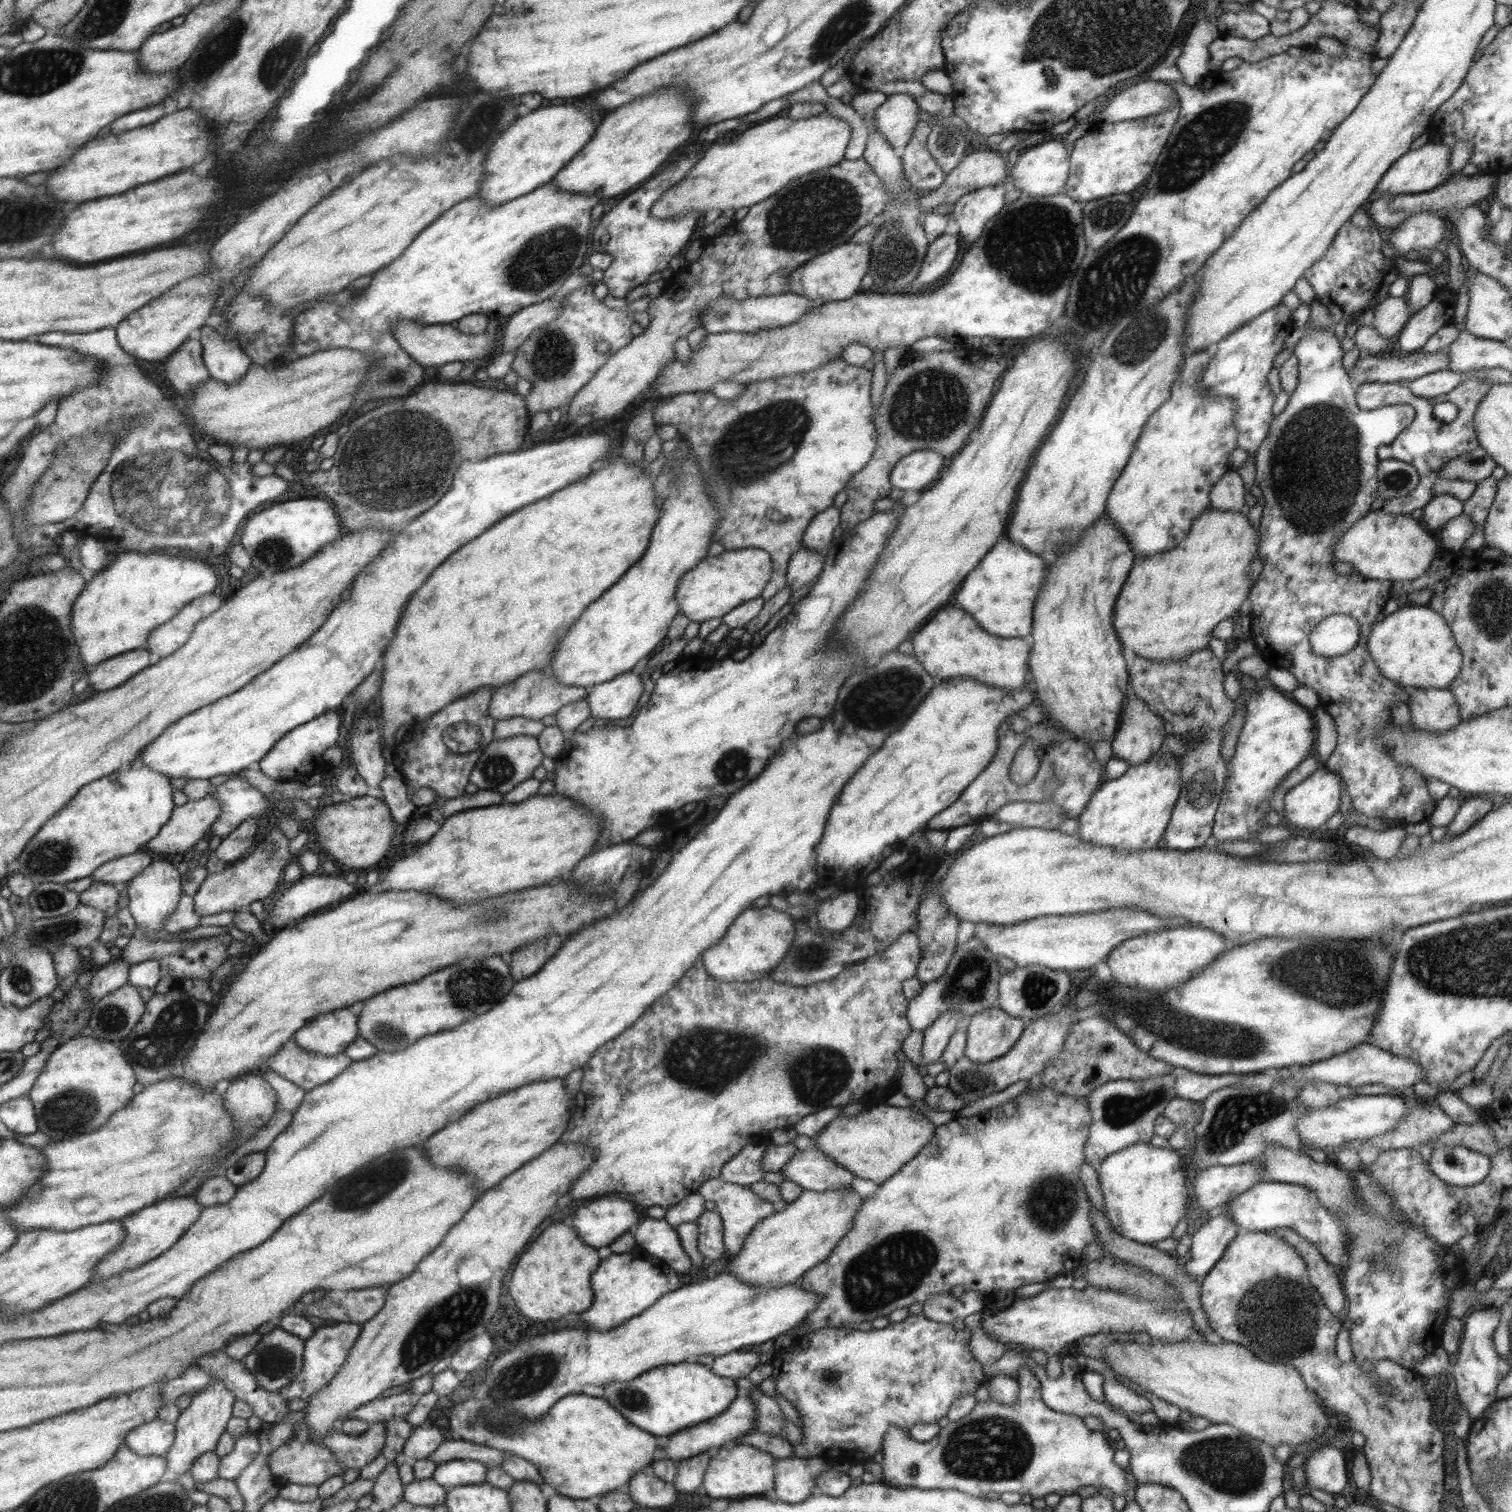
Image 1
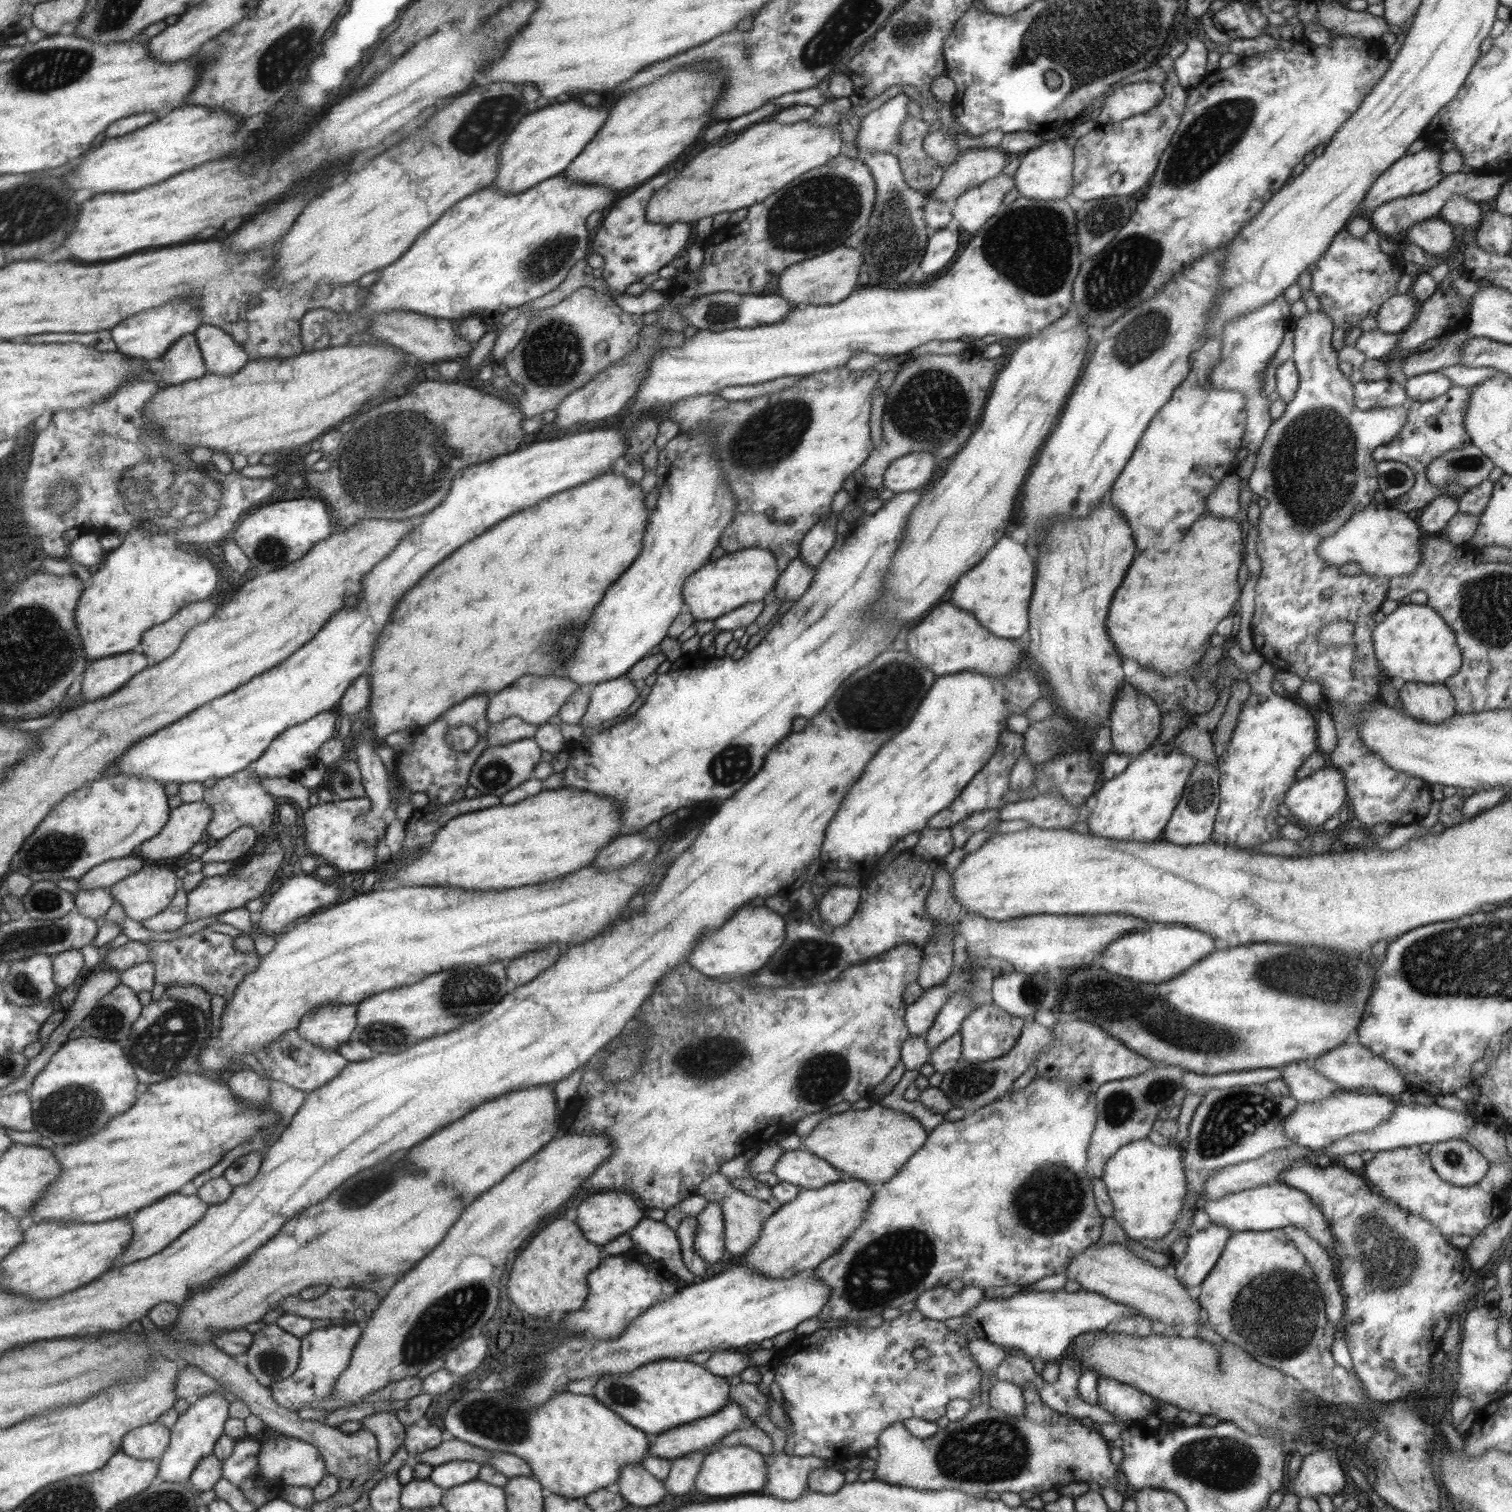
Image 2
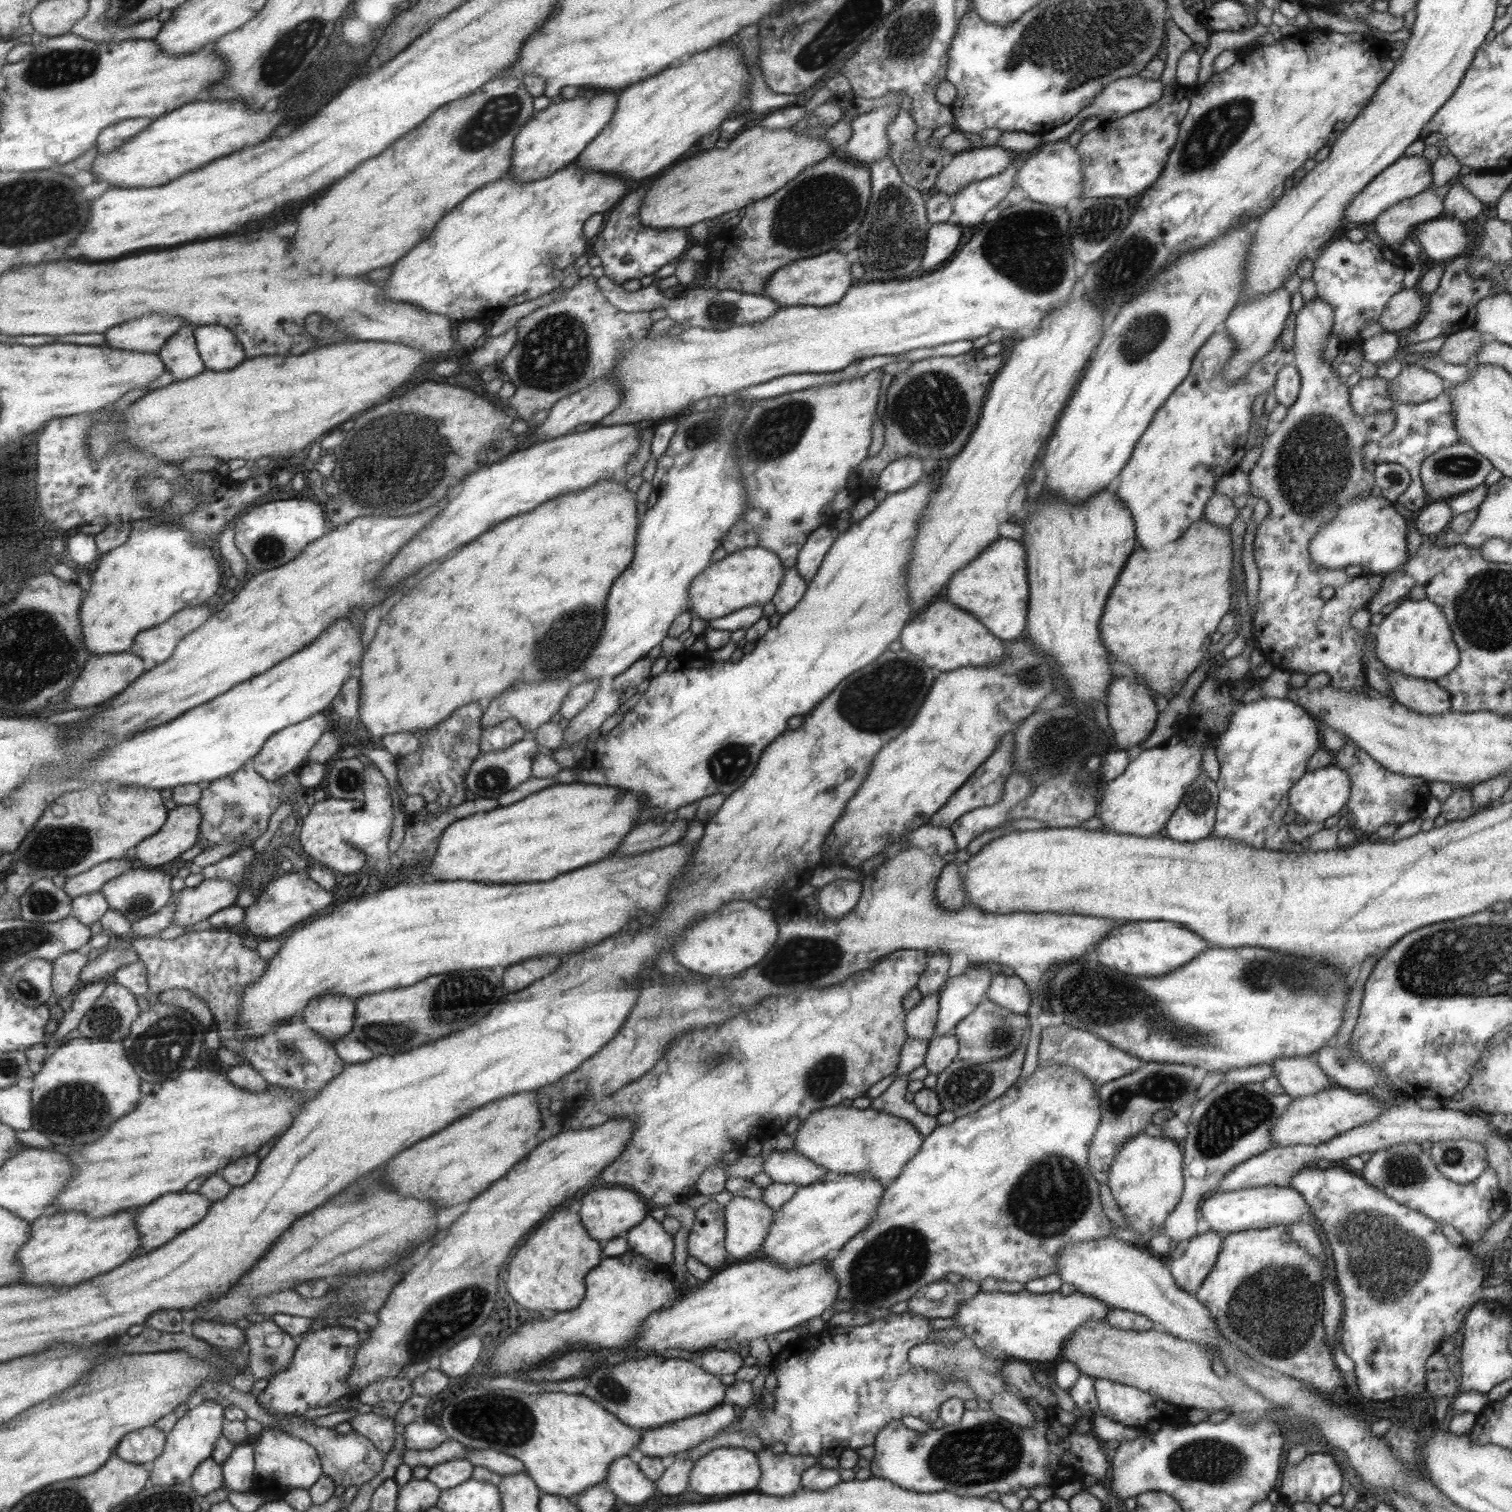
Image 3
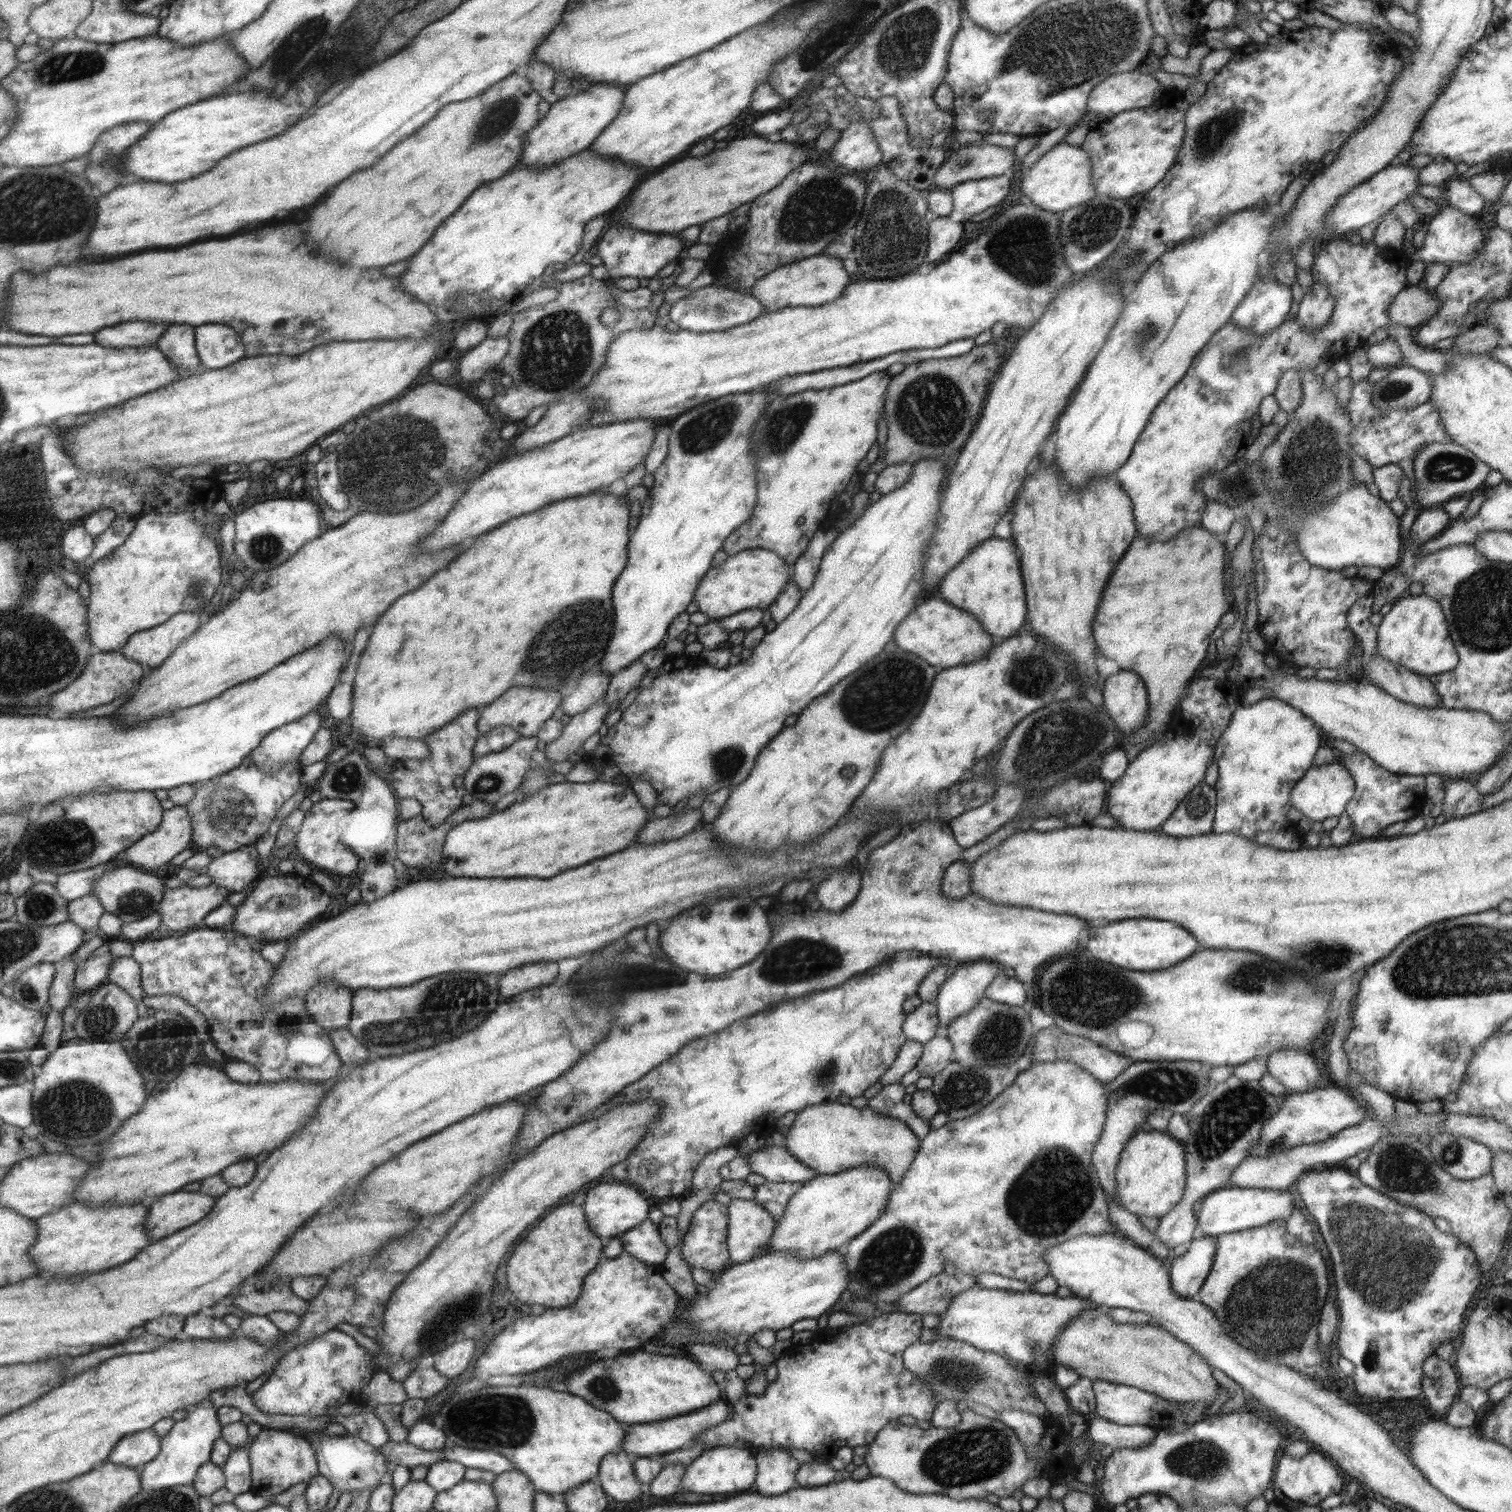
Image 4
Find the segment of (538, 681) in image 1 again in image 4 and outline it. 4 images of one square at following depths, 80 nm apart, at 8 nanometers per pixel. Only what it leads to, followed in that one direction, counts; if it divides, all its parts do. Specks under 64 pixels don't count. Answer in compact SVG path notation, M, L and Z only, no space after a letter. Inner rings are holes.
M512 686L501 693L493 702L479 708L479 718L476 729L479 735L485 734L498 726L509 726L518 732L521 737L530 737L536 734L541 725L551 717L562 702L562 688L558 690L545 688L531 688L527 686Z

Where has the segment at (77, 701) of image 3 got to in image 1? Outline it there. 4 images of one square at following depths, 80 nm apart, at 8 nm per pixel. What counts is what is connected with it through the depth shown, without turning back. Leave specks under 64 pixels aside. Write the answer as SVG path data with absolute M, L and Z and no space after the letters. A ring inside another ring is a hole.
M139 648L100 662L89 669L90 685L100 693L125 684L134 674L149 666L149 654L145 648Z

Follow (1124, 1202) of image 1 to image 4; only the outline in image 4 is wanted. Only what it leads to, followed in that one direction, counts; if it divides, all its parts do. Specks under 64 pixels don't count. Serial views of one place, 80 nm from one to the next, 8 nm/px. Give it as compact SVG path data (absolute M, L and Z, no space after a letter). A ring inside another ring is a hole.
M1139 1130L1122 1148L1116 1166L1116 1191L1119 1204L1139 1216L1160 1219L1181 1200L1186 1183L1186 1150L1181 1140L1164 1131Z

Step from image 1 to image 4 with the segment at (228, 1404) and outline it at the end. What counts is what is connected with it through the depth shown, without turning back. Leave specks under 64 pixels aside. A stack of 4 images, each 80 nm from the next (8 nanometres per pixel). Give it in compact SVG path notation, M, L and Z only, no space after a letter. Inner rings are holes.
M198 1404L189 1414L172 1424L165 1436L161 1437L159 1453L140 1469L140 1490L164 1489L173 1486L191 1485L197 1469L210 1461L210 1453L220 1438L221 1425L216 1417L215 1405Z

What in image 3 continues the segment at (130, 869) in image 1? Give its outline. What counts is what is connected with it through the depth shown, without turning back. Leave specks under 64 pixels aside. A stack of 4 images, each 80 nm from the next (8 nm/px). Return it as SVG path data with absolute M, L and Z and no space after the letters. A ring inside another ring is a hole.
M129 858L108 860L87 872L66 877L64 889L68 891L71 898L99 892L105 883L125 874L131 868L138 868L138 865Z

